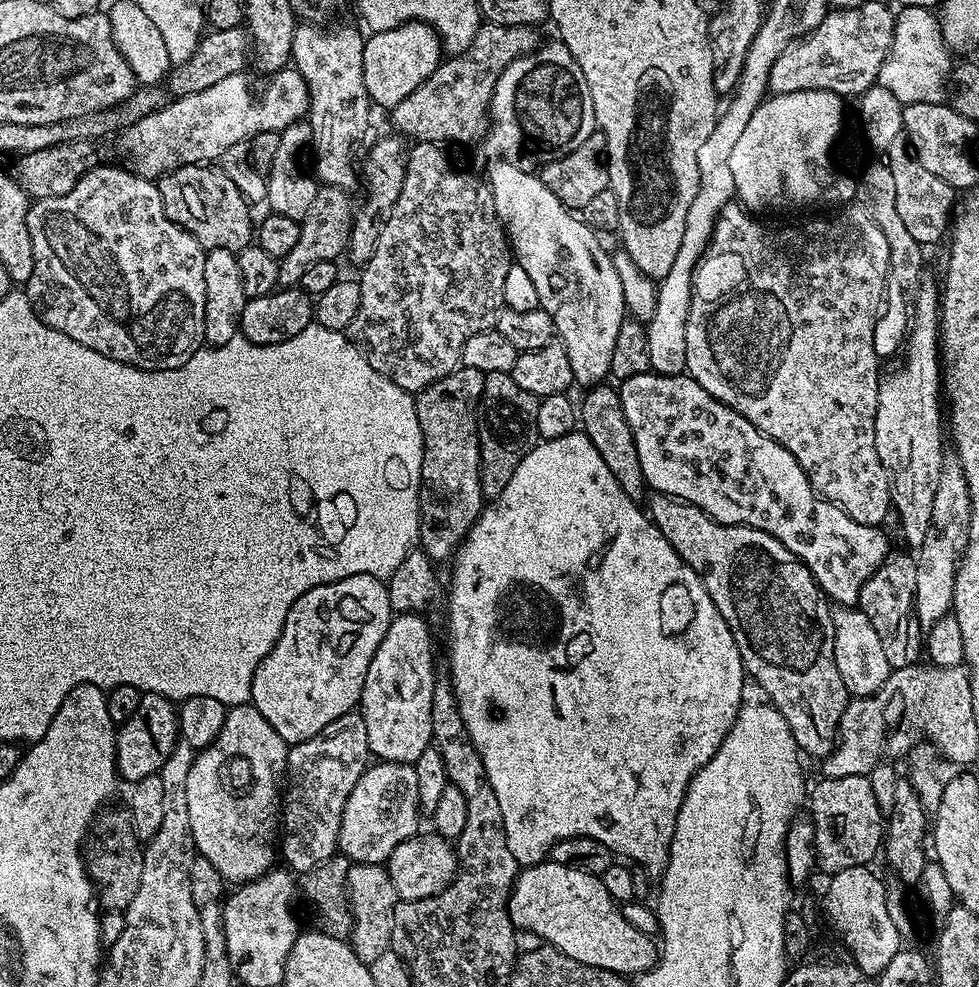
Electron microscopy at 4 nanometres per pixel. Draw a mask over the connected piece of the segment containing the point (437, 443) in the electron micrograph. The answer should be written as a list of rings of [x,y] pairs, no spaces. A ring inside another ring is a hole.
[[[461,366],[415,397],[418,426],[422,426],[424,435],[418,544],[436,562],[455,557],[460,541],[468,535],[486,503],[486,488],[480,483],[480,439],[476,433],[476,410],[480,407],[484,375]]]

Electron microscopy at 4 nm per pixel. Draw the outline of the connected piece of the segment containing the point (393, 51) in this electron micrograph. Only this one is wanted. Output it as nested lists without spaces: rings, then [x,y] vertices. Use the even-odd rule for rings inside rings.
[[[413,22],[398,26],[394,30],[371,33],[365,39],[362,54],[362,74],[369,101],[373,105],[381,104],[384,110],[398,106],[398,102],[402,102],[406,94],[414,94],[417,86],[434,74],[441,62],[440,36],[430,24]]]

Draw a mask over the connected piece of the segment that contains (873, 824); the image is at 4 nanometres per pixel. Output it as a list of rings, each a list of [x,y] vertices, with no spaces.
[[[866,776],[854,778],[820,778],[816,789],[811,789],[812,814],[815,840],[815,863],[819,871],[835,874],[854,866],[871,865],[884,843],[886,814],[874,799],[874,790]]]

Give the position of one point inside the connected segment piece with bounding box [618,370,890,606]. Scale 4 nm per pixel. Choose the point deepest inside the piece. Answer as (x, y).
(691, 447)

